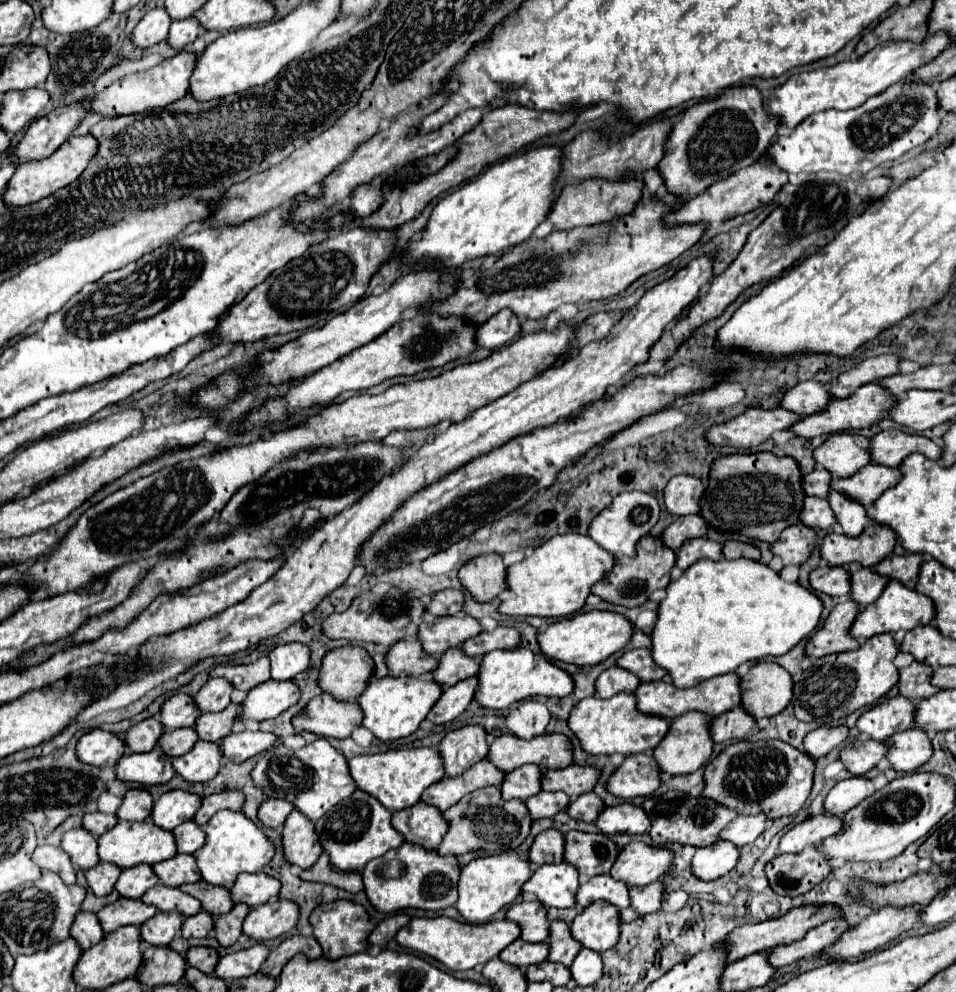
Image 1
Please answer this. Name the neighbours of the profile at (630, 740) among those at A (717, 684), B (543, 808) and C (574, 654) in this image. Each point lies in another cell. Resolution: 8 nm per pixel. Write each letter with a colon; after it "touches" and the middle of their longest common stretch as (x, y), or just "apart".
A: touches (647, 714)
B: apart
C: apart

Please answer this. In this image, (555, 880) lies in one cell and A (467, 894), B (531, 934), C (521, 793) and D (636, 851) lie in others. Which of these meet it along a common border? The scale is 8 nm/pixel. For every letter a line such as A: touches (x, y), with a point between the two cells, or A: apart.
A: touches (527, 880)
B: touches (542, 903)
C: apart
D: apart

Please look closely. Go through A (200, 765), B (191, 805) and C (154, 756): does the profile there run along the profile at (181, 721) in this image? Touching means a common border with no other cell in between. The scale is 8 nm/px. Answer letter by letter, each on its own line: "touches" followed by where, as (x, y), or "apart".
A: apart
B: apart
C: apart

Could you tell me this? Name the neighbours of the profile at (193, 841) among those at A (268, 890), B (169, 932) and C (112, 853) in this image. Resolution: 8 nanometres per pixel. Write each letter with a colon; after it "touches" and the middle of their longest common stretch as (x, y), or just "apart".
A: apart
B: apart
C: touches (173, 842)

